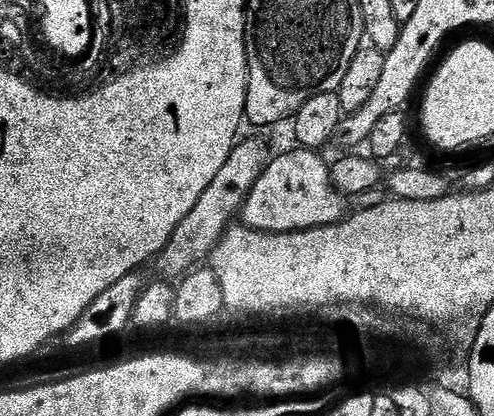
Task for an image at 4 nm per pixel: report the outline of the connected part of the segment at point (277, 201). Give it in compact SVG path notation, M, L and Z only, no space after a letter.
M297 150L271 158L268 169L264 169L260 181L256 181L240 212L245 226L270 235L283 235L289 231L313 231L315 227L330 229L347 214L342 204L344 197L330 184L327 160L322 160L317 150Z

